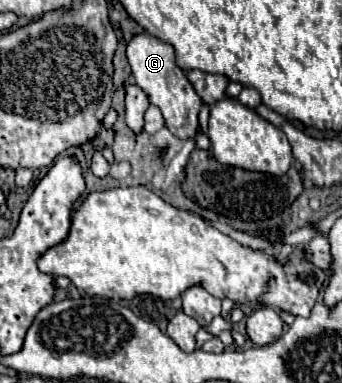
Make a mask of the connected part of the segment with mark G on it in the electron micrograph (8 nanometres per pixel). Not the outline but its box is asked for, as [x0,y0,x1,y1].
[127,34,209,148]

